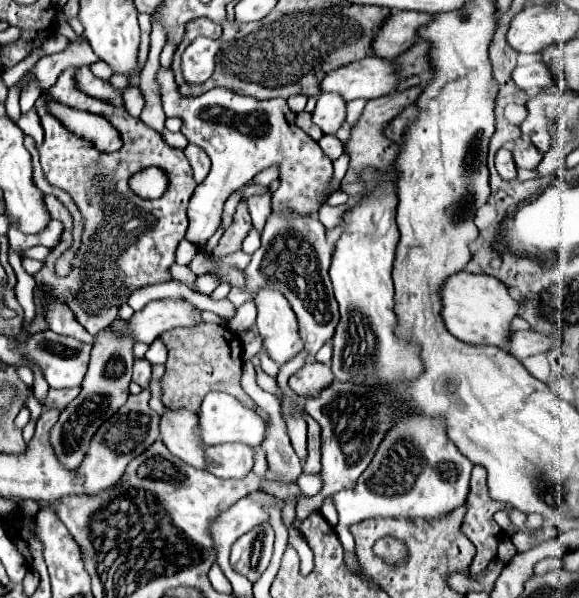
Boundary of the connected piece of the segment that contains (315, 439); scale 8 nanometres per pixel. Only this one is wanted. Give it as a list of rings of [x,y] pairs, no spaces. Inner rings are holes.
[[[305,413],[305,421],[307,421],[307,435],[309,435],[309,457],[303,465],[303,473],[313,473],[319,475],[321,473],[321,429],[317,425],[317,421]]]

